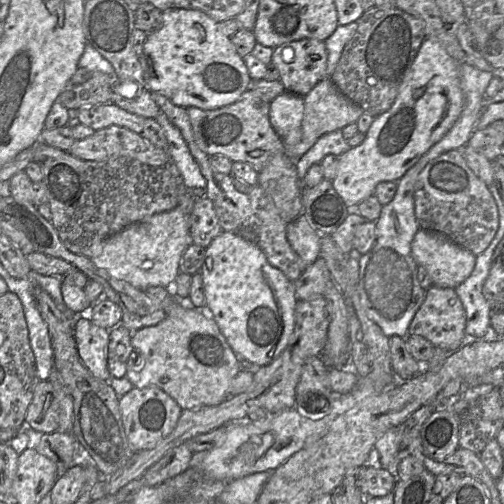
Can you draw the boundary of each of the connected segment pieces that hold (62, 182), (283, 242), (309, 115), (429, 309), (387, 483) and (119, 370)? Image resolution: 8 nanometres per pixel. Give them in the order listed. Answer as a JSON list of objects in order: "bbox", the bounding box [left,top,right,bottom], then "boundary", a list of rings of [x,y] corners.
[{"bbox":[31,140,189,259],"boundary":[[[41,140],[31,148],[33,161],[43,170],[52,224],[60,240],[71,252],[90,259],[101,254],[109,237],[148,216],[174,209],[189,192],[182,176],[175,178],[168,167],[147,165],[129,157],[82,160]]]},{"bbox":[151,93,306,282],"boundary":[[[151,93],[161,111],[180,130],[192,156],[200,167],[202,175],[207,180],[206,197],[211,200],[214,206],[221,229],[241,236],[257,245],[270,265],[280,270],[291,282],[297,280],[305,270],[306,264],[290,246],[286,237],[287,223],[281,218],[272,198],[259,184],[253,186],[249,193],[239,192],[234,186],[233,175],[225,175],[214,169],[210,163],[210,155],[199,148],[187,109],[173,104],[162,94]]]},{"bbox":[286,77,364,162],"boundary":[[[329,77],[321,80],[307,95],[303,96],[304,116],[301,125],[302,137],[300,142],[293,148],[286,148],[286,155],[297,162],[323,135],[342,130],[349,124],[356,123],[364,113],[362,108],[345,97],[336,88]]]},{"bbox":[408,285,466,352],"boundary":[[[432,285],[426,298],[408,326],[408,336],[418,335],[430,341],[434,347],[447,352],[457,351],[466,342],[466,313],[454,288]]]},{"bbox":[356,466,397,497],"boundary":[[[362,466],[356,471],[356,485],[365,497],[383,497],[394,490],[397,475],[382,467]]]},{"bbox":[108,324,132,378],"boundary":[[[122,324],[109,330],[108,370],[111,377],[123,378],[128,370],[128,359],[132,351],[132,331]]]}]

